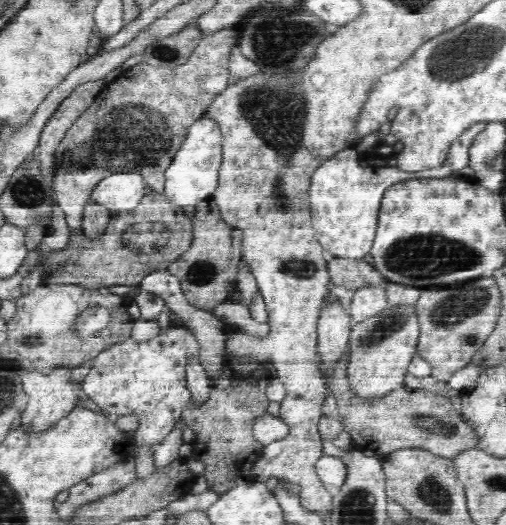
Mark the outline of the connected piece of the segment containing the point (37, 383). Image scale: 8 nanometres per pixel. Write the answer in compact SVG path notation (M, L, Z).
M58 366L55 370L44 374L38 371L26 371L20 368L16 371L27 394L27 405L21 412L18 423L28 429L28 431L47 430L48 427L54 426L60 418L64 418L78 402L78 392L80 386L76 388L76 384L70 382L70 372L64 370L64 366Z

